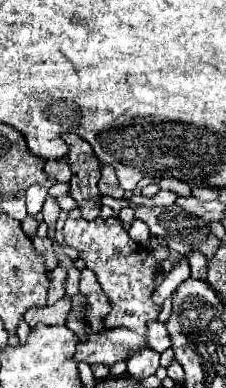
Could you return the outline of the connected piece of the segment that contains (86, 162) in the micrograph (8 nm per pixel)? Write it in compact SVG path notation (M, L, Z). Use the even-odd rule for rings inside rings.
M64 133L62 139L66 139L68 145L66 161L73 173L69 181L70 195L80 207L82 217L92 221L100 215L100 191L96 187L100 179L100 163L94 157L92 147L78 135Z

